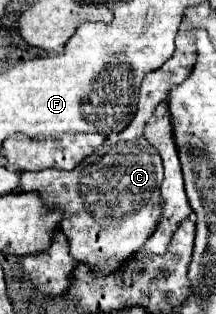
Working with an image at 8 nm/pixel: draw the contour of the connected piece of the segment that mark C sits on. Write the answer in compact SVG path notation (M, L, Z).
M176 43L173 56L159 70L145 76L145 80L141 84L141 92L139 92L137 114L131 120L131 124L125 130L107 136L103 146L97 152L93 152L91 156L87 156L77 168L73 168L69 172L43 170L43 172L21 172L19 174L19 178L21 178L19 192L39 192L39 196L43 198L45 204L63 212L59 230L63 226L63 234L67 236L69 246L71 246L71 256L77 262L87 264L95 276L107 276L113 270L117 270L117 266L121 266L121 262L125 262L129 256L133 256L137 250L141 250L141 246L145 244L145 238L149 238L149 234L153 232L153 226L157 226L157 218L161 216L159 188L163 182L163 166L161 166L161 158L159 158L157 150L153 146L149 146L149 142L143 138L143 126L151 118L155 106L165 100L169 86L183 82L187 72L195 65L196 59L196 47L178 47L178 43Z

